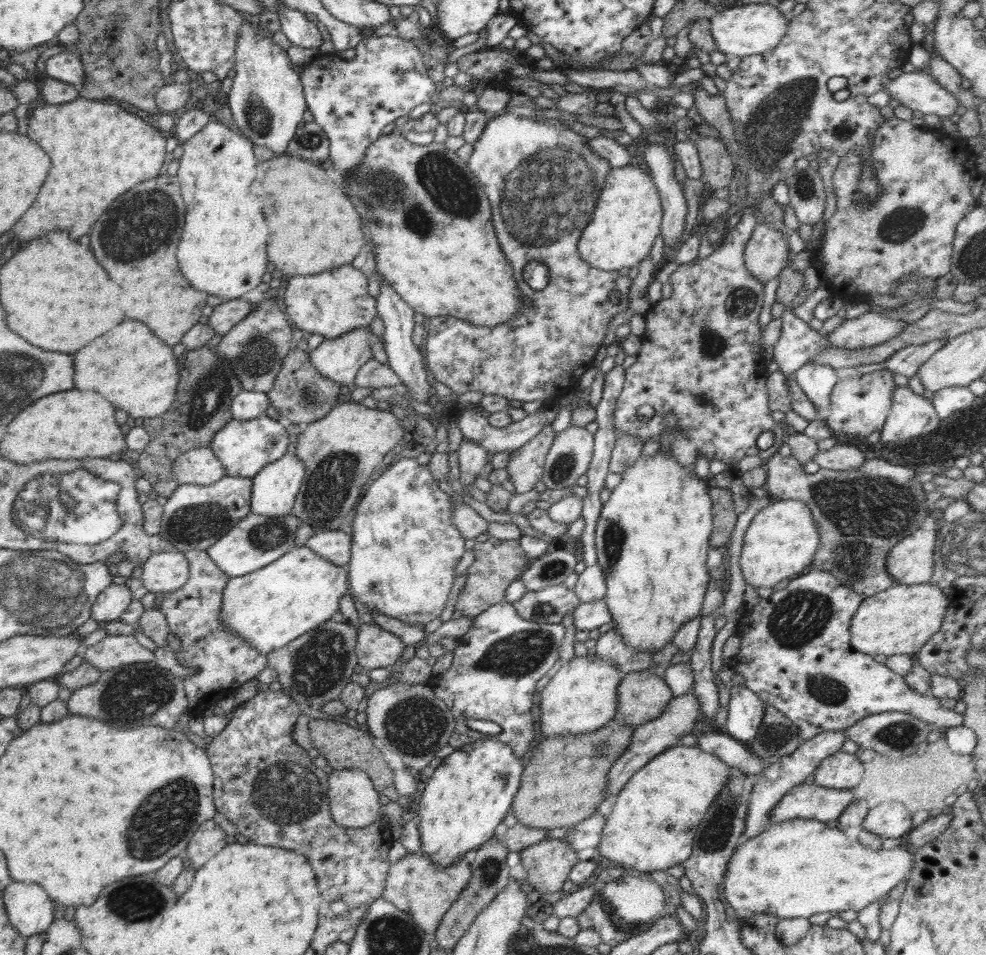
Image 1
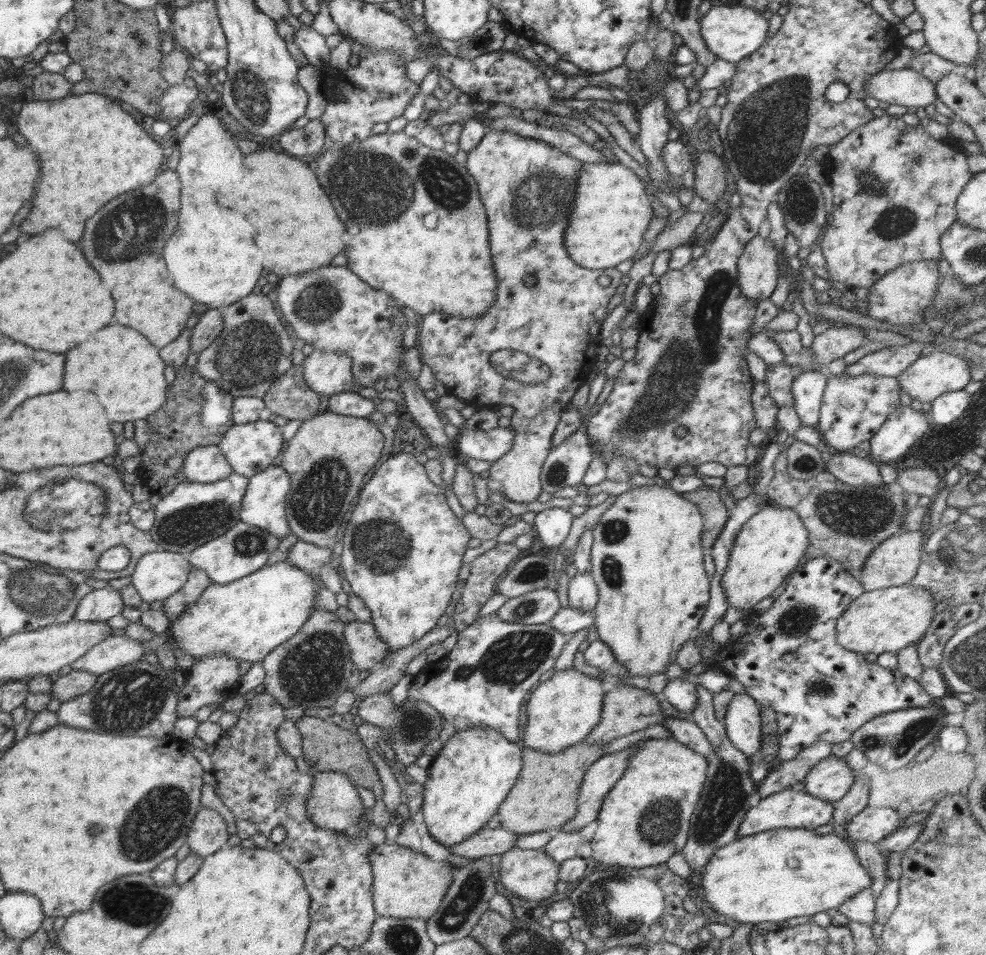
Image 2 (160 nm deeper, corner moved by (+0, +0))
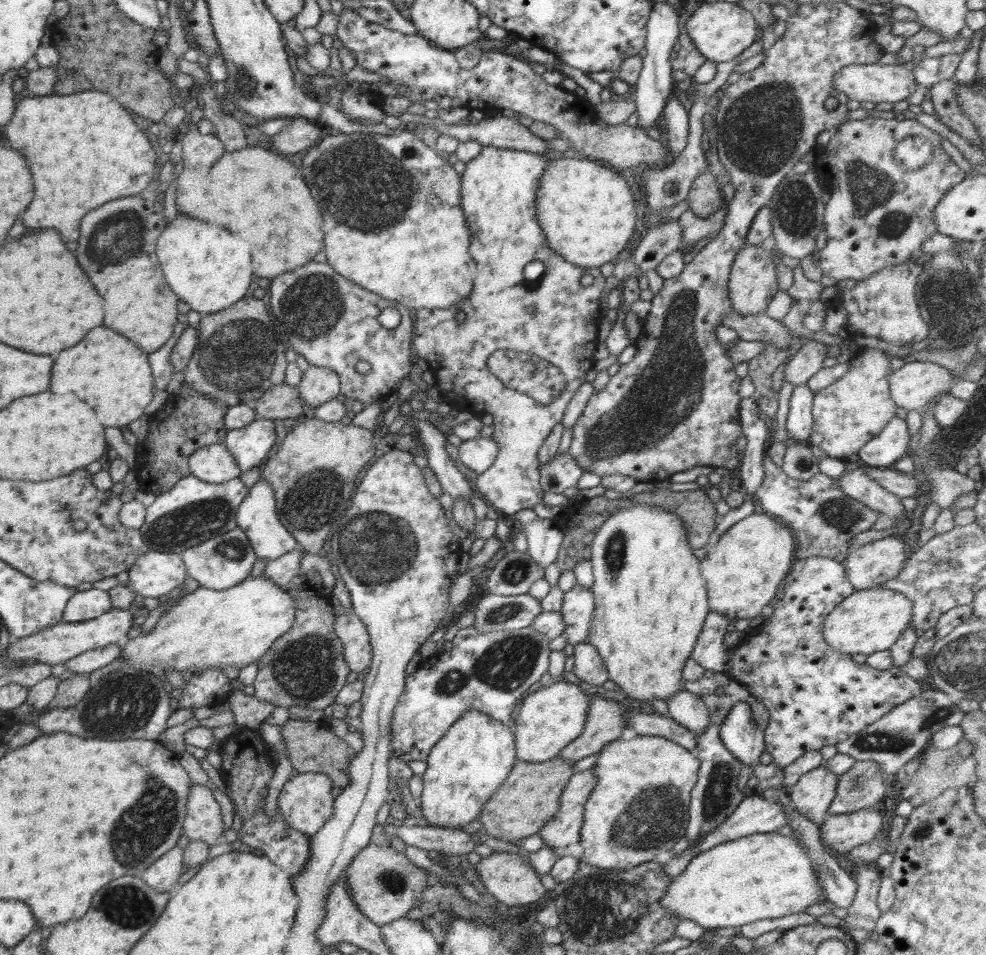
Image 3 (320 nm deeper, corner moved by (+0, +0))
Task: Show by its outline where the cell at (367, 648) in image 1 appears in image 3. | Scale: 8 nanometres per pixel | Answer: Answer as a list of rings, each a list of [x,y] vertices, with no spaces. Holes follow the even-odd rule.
[[[353,612],[335,616],[335,633],[343,644],[343,657],[350,671],[360,673],[370,666],[371,644],[364,623]]]

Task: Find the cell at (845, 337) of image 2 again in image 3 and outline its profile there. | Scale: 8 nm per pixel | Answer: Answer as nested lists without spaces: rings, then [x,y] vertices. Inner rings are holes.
[[[815,341],[805,343],[800,351],[796,352],[786,363],[783,380],[790,382],[795,387],[805,384],[823,367],[822,361],[828,357],[827,352],[829,352],[829,348],[825,344]]]

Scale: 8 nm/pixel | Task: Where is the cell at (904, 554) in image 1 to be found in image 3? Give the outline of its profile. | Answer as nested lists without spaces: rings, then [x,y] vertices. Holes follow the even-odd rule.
[[[902,532],[849,550],[842,563],[856,590],[881,586],[904,568],[906,546],[901,537]]]

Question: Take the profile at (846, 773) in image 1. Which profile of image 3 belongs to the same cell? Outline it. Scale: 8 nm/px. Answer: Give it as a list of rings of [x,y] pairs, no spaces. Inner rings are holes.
[[[825,765],[803,774],[788,791],[792,809],[820,826],[829,814],[838,781],[839,776],[826,769]]]

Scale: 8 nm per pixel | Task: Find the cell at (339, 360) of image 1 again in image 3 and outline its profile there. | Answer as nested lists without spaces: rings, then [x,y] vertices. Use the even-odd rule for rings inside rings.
[[[310,365],[303,372],[298,389],[303,402],[316,408],[341,394],[340,377],[329,368]]]

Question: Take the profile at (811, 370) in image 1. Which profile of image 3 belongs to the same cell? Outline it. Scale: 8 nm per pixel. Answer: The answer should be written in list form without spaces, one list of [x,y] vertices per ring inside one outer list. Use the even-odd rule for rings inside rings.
[[[807,384],[796,386],[789,400],[786,430],[789,441],[807,443],[813,429],[812,405],[815,393]]]

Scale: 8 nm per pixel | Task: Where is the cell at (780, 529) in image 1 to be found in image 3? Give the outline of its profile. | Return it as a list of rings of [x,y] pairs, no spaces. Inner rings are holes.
[[[761,511],[730,526],[701,560],[700,572],[707,584],[709,609],[730,621],[760,619],[762,608],[774,598],[780,582],[786,578],[795,562],[795,546],[792,531]]]

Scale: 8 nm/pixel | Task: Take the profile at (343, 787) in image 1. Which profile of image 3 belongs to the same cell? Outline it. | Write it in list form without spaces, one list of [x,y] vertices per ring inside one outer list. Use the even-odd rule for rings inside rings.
[[[300,773],[288,779],[278,796],[278,815],[292,828],[312,836],[320,827],[330,820],[334,814],[335,798],[332,796],[334,788],[330,777],[322,773]]]

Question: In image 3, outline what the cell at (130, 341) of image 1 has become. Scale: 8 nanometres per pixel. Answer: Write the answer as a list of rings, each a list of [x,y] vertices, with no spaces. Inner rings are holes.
[[[104,326],[92,328],[76,346],[60,352],[52,366],[50,390],[54,394],[74,392],[92,406],[102,426],[123,429],[144,414],[156,391],[148,356],[134,342]]]

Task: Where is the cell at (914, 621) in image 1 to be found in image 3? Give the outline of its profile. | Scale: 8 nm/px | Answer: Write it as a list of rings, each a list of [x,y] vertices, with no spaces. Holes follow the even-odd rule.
[[[881,586],[855,590],[824,618],[823,637],[834,650],[852,656],[888,650],[902,631],[912,625],[912,611],[912,601],[899,592]]]

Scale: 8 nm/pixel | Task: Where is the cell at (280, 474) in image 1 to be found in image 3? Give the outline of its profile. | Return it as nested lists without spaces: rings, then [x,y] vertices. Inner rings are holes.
[[[260,478],[243,498],[242,504],[237,510],[236,522],[237,526],[248,537],[249,545],[253,548],[258,559],[276,560],[276,558],[284,556],[287,552],[300,548],[300,544],[277,517],[276,499],[272,487],[263,478]]]

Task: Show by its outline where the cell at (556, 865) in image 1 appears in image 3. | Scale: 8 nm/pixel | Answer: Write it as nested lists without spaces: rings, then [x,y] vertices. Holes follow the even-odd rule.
[[[495,852],[489,856],[482,857],[481,861],[476,863],[475,866],[477,873],[480,875],[480,880],[482,880],[482,884],[484,884],[484,888],[486,888],[486,890],[488,890],[498,902],[503,902],[506,906],[521,906],[533,903],[540,900],[540,898],[542,899],[546,892],[548,892],[548,890],[542,885],[542,875],[535,871],[535,868],[528,862],[524,853],[512,854],[511,852]]]

